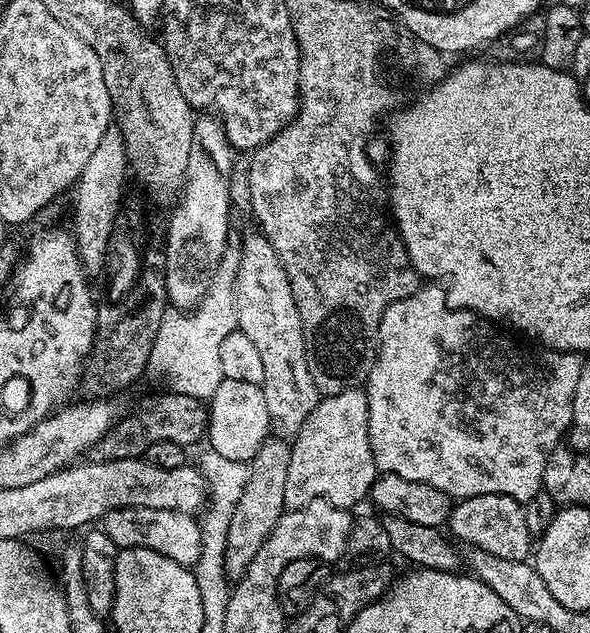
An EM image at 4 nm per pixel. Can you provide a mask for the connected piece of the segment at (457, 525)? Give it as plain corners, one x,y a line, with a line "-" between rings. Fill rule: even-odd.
474,495
457,500
446,529
457,542
465,541
465,546
498,555
498,559
528,561
534,549
534,535
530,527
526,527
523,504
506,495

